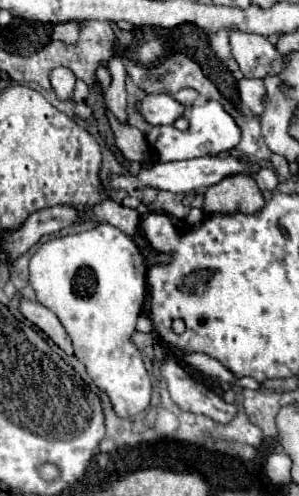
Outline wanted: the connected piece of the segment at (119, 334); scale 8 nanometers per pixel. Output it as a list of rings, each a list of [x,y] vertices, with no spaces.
[[[97,225],[89,231],[55,237],[35,251],[29,261],[29,273],[37,301],[59,317],[73,339],[75,355],[83,361],[93,383],[107,391],[115,413],[119,417],[133,417],[147,409],[151,401],[151,377],[143,365],[139,349],[129,339],[135,331],[145,299],[145,265],[133,239],[113,225]]]

